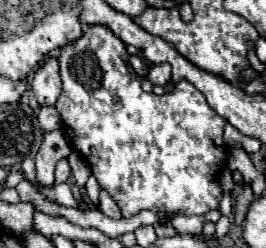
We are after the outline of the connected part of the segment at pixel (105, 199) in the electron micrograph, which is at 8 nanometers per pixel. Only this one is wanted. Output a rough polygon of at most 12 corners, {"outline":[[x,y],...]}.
{"outline":[[99,190],[99,210],[109,218],[121,218],[117,204]]}

